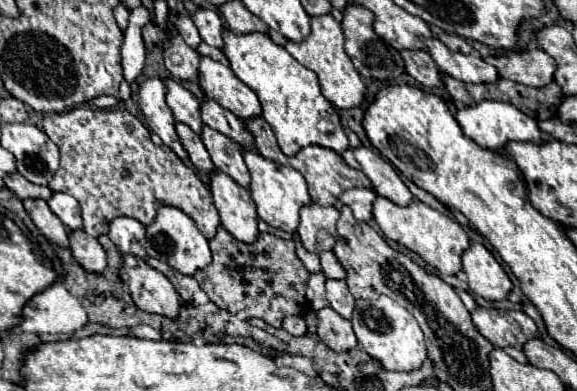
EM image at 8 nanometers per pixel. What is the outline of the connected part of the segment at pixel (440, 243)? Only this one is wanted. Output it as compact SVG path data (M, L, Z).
M380 195L374 201L372 215L374 215L374 221L378 223L380 231L388 239L392 239L392 241L404 245L406 249L414 251L416 255L420 255L426 261L426 265L434 267L440 275L456 275L458 271L462 271L460 257L470 247L470 239L468 239L466 231L460 227L460 223L454 221L452 217L428 207L426 203L422 203L418 199L412 201L408 207L400 207Z

